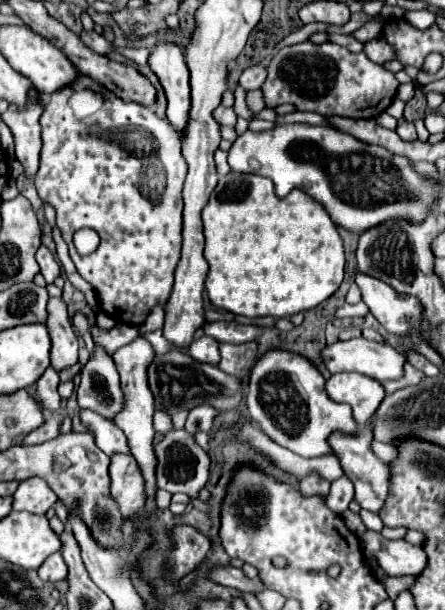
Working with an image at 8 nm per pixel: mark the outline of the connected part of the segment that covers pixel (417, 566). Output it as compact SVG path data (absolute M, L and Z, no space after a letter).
M366 530L360 536L360 542L364 554L376 558L378 566L382 566L388 576L418 576L426 566L422 545L414 546L406 540L388 540L374 530Z

